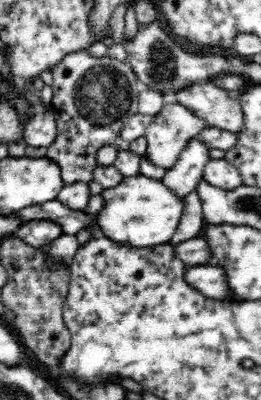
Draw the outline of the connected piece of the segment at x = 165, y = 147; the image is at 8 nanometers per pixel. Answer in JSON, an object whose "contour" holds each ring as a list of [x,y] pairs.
{"contour":[[[167,100],[146,129],[144,137],[148,146],[145,154],[152,163],[171,169],[186,144],[204,129],[203,118],[184,104]]]}

